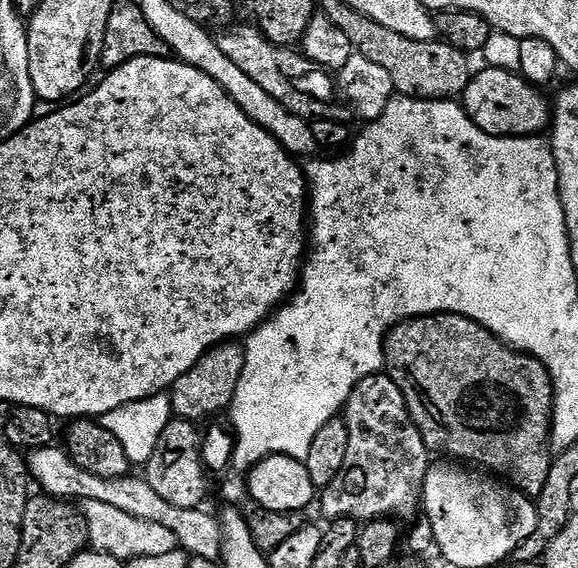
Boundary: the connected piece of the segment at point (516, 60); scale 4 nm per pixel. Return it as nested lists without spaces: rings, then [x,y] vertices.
[[[490,32],[481,55],[491,66],[499,69],[485,69],[478,77],[476,74],[463,94],[464,111],[473,120],[475,127],[496,137],[532,137],[540,134],[541,128],[544,125],[546,128],[551,121],[551,105],[545,102],[542,90],[517,74],[521,63],[520,43],[518,37]]]

